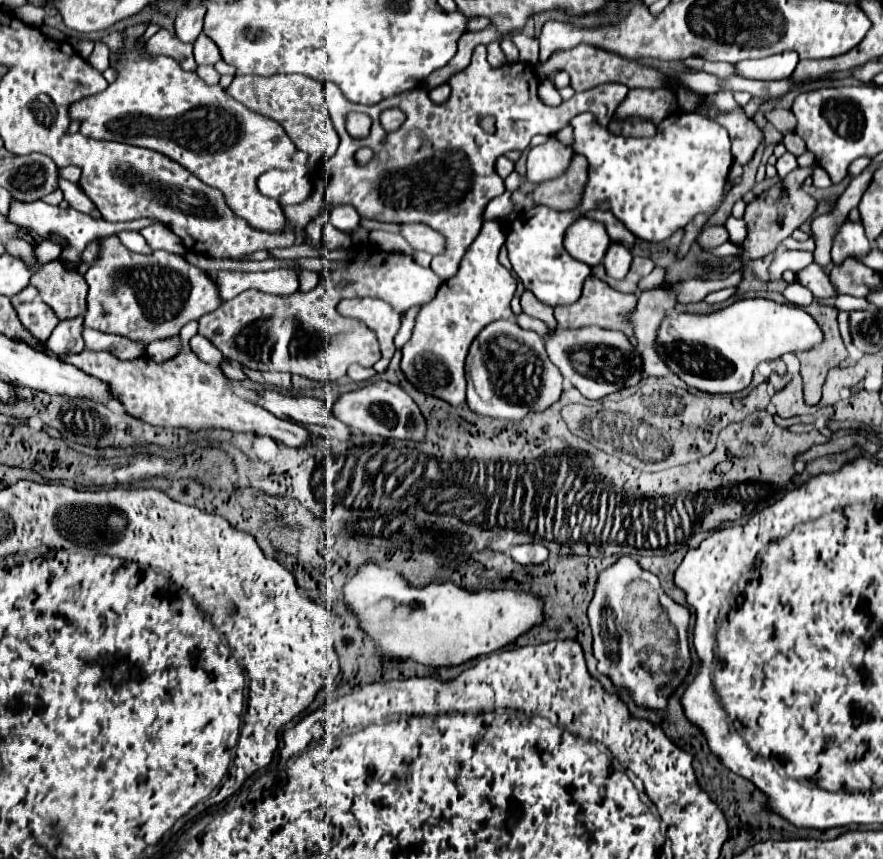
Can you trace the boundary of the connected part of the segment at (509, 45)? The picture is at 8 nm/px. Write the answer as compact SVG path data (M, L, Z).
M509 39L501 40L500 47L505 53L508 63L517 62L516 60L519 59L519 51L511 40Z

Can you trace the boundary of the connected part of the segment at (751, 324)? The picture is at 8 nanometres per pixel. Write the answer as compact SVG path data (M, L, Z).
M750 298L706 316L672 314L662 322L658 340L658 352L688 386L710 394L734 394L750 386L760 362L770 362L790 352L812 350L824 342L824 334L816 320L798 306Z

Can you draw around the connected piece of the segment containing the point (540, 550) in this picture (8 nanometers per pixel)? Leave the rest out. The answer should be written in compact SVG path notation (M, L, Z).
M520 544L520 546L512 546L510 556L520 566L530 566L530 564L538 566L544 560L548 560L548 548L542 544Z

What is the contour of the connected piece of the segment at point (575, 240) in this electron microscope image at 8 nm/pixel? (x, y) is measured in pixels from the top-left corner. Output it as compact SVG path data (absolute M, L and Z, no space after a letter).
M582 218L566 230L564 246L574 256L576 260L588 264L588 266L598 266L610 248L610 236L606 232L606 226L602 222Z

